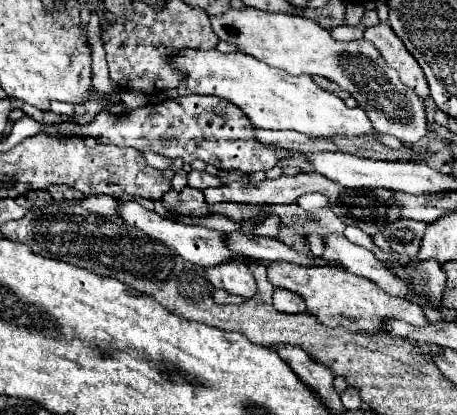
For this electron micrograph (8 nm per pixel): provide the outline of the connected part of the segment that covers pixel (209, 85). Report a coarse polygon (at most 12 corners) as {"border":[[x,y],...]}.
{"border":[[186,50],[180,96],[230,100],[256,128],[376,136],[310,76],[244,52]]}

